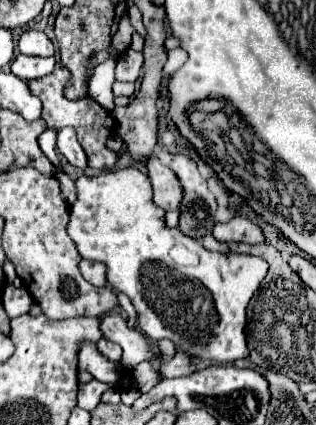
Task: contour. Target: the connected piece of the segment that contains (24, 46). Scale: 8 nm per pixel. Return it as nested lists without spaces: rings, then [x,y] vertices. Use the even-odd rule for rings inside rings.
[[[26,30],[20,36],[18,48],[26,56],[54,56],[52,40],[40,30]]]

